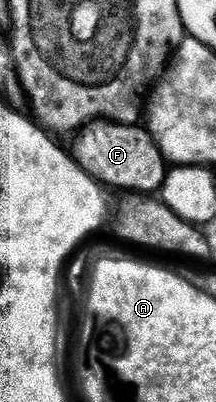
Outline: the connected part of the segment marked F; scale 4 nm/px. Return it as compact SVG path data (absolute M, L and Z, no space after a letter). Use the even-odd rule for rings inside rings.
M96 122L82 129L74 140L73 159L79 169L108 189L124 188L127 192L139 192L135 194L155 194L162 189L167 179L168 161L164 160L146 127Z

